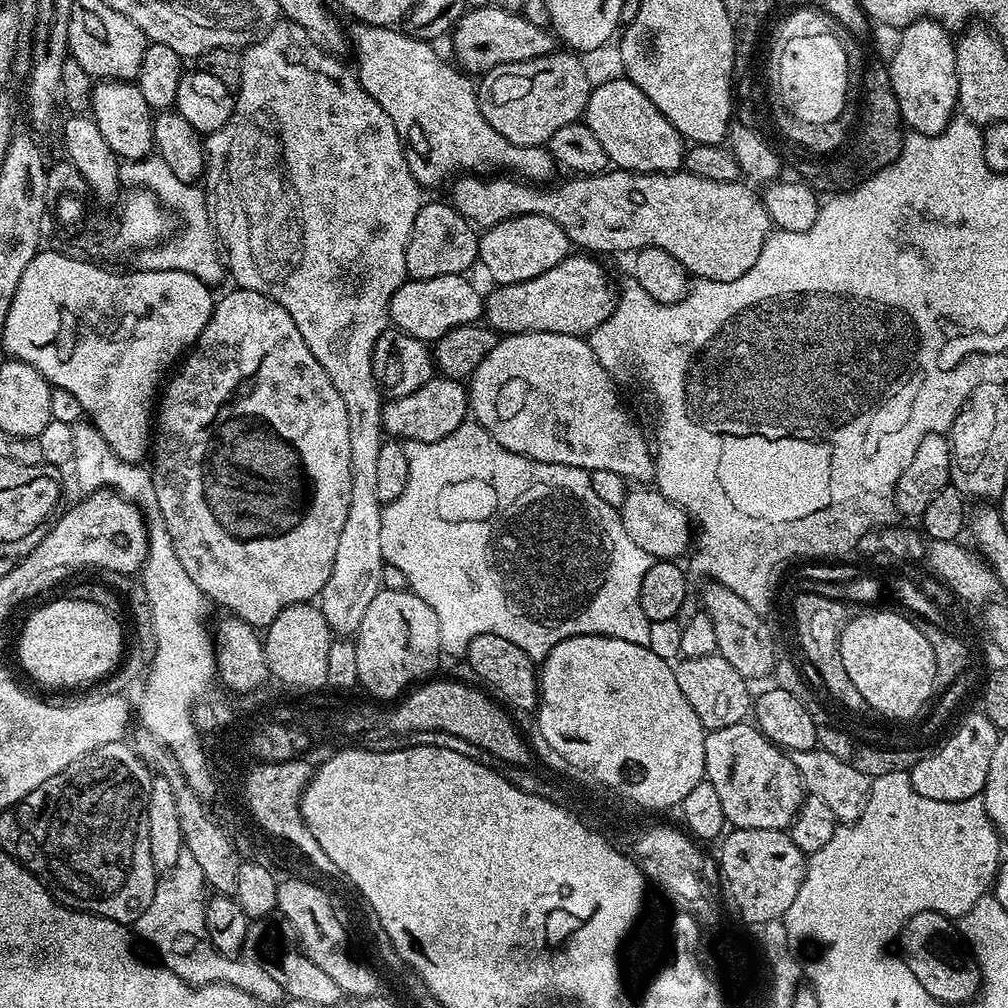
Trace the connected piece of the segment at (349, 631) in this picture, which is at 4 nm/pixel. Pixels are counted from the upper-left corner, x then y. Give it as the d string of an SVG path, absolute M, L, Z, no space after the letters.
M281 19L272 25L259 38L253 39L247 48L243 49L240 61L242 62L242 82L235 89L232 113L222 126L222 130L211 133L206 140L206 167L202 177L204 197L208 203L208 213L212 216L212 227L216 230L218 247L226 261L226 272L233 276L235 287L254 290L258 294L266 294L290 318L294 318L294 326L298 326L298 334L302 334L302 342L310 346L310 354L318 358L318 366L326 370L330 382L334 382L334 390L342 394L342 406L346 406L346 423L350 426L350 510L346 510L346 523L342 526L342 535L338 537L338 551L334 553L334 570L330 570L330 578L326 578L326 586L320 591L318 607L326 622L332 627L333 633L340 638L351 637L362 626L362 618L366 614L374 594L378 594L382 587L382 570L386 557L382 554L382 514L384 505L380 503L376 492L376 460L382 446L386 443L386 433L382 422L382 410L386 403L381 389L374 378L372 355L378 338L385 328L389 327L388 307L390 298L409 279L406 270L406 246L410 238L410 230L414 230L414 218L418 218L418 210L422 203L422 189L416 179L410 174L406 166L406 158L402 150L402 142L398 138L398 130L394 130L394 122L366 94L359 79L351 71L348 72L335 60L335 55L329 54L316 43L313 36L302 26L292 20Z

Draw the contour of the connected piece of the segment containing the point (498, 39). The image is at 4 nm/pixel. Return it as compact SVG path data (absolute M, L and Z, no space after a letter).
M498 7L474 8L461 16L450 39L456 47L455 63L465 73L483 74L499 64L526 62L557 51L558 40L548 28L539 28L519 12L507 12Z

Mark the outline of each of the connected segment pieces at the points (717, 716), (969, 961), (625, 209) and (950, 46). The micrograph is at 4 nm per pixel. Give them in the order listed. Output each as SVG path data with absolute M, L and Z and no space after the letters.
M719 654L702 658L684 658L675 665L674 671L678 690L686 697L686 702L698 714L698 722L708 732L722 730L722 726L743 724L749 719L754 708L754 692L751 692L749 681L745 680L726 658Z
M919 912L911 916L905 922L904 927L898 937L898 944L908 951L906 963L910 966L910 974L922 982L922 990L930 994L935 1000L946 1002L950 1006L964 1004L975 992L979 993L982 988L982 977L979 966L975 960L963 947L956 948L958 943L958 932L953 921L949 917L943 916L941 912Z
M605 170L601 172L599 176L581 176L576 174L568 179L572 180L564 180L556 189L552 189L548 188L552 186L541 186L536 182L525 182L523 179L513 178L508 174L496 174L491 178L485 178L480 174L460 174L451 181L451 184L453 184L450 203L469 224L480 230L492 228L498 222L509 220L515 216L545 216L554 222L558 222L558 226L562 226L562 230L566 234L569 245L576 247L577 244L577 246L580 247L577 249L583 250L585 253L628 252L627 254L635 254L639 252L641 248L651 246L658 250L666 250L670 254L674 254L674 258L678 258L678 262L682 262L684 269L693 277L702 280L713 280L714 282L730 282L734 278L742 278L742 274L746 274L746 270L750 270L750 266L754 266L754 262L758 262L758 254L762 254L762 246L768 241L769 235L774 228L772 219L768 217L768 212L764 209L763 199L761 199L757 193L755 196L755 194L747 188L749 185L744 182L734 184L730 182L710 182L710 178L698 178L694 174L683 170L677 170L675 172L625 172L623 170Z
M915 20L912 24L907 24L902 29L900 41L898 42L898 54L894 54L894 58L890 62L890 71L892 73L892 85L894 86L894 94L898 98L898 110L902 114L905 125L911 131L918 134L926 134L927 136L936 136L942 130L946 130L946 126L952 121L952 117L958 112L958 70L956 69L956 45L949 29L943 28L936 20Z

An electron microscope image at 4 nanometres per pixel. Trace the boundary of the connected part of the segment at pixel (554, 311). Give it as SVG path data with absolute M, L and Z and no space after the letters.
M569 254L565 260L558 262L558 266L550 266L546 274L538 274L538 278L493 287L493 292L484 296L483 319L487 327L493 328L497 334L504 336L517 336L523 332L553 332L567 336L587 337L610 316L618 295L617 289L615 287L612 289L603 266L596 260L599 259L588 254Z

